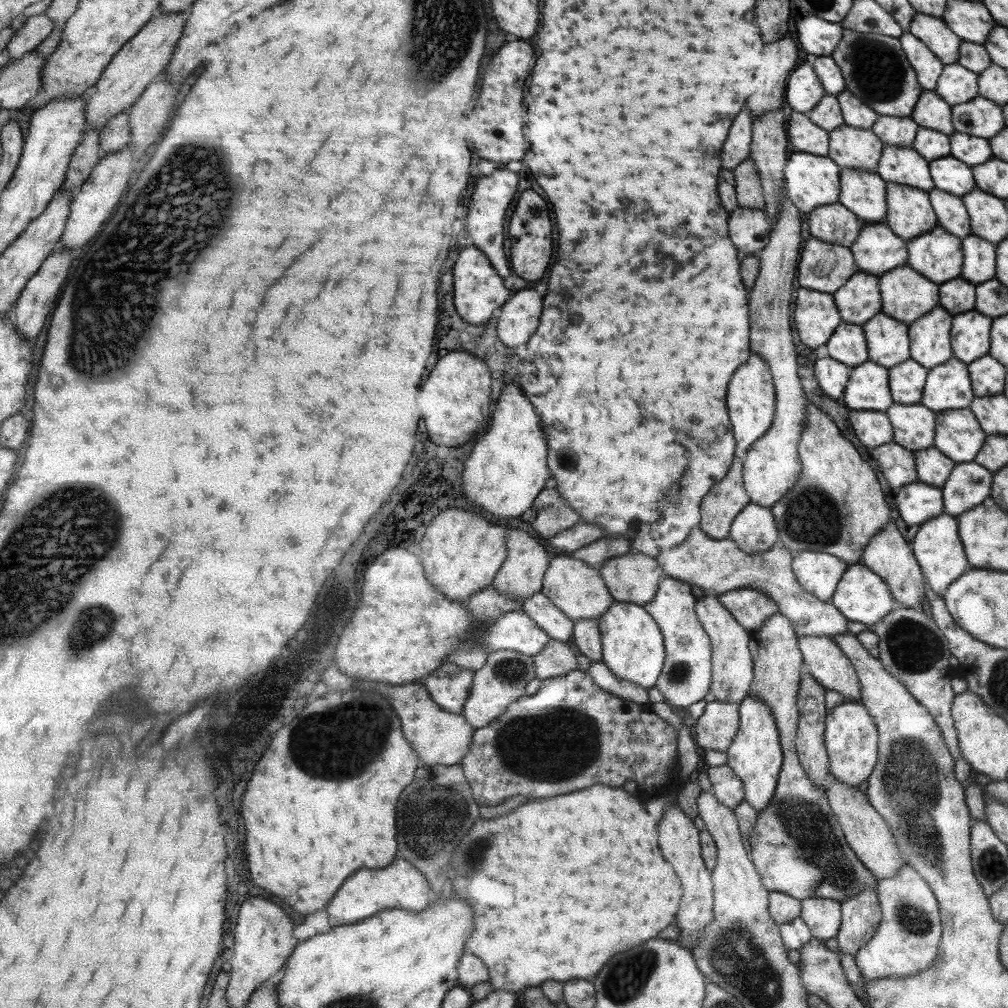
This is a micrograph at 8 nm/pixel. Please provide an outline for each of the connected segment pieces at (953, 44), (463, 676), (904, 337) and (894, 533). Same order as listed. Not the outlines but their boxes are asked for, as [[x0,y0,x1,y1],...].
[[910,13,962,65],[420,663,475,714],[864,312,912,369],[861,522,928,610]]

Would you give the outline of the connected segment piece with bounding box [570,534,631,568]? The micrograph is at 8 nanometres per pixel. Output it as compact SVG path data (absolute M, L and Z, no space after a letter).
M604 535L600 540L570 554L574 560L582 560L591 567L599 568L602 562L630 553L631 540L622 535Z

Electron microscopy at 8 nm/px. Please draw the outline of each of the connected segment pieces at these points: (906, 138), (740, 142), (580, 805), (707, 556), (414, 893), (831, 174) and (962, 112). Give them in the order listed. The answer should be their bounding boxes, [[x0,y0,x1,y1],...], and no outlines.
[[872,116,919,148],[722,108,752,170],[452,784,682,993],[656,528,848,637],[326,858,430,926],[785,151,841,214],[952,95,1007,141]]

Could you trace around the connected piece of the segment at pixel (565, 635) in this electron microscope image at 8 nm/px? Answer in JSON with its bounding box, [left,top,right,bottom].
[522,592,576,642]

